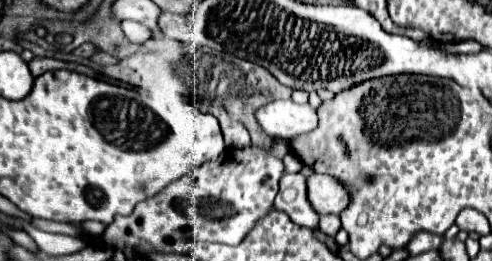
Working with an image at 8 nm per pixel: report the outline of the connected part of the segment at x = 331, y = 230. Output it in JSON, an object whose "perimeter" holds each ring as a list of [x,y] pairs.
{"perimeter":[[[322,215],[320,217],[320,231],[334,237],[340,229],[340,217],[338,215]]]}

